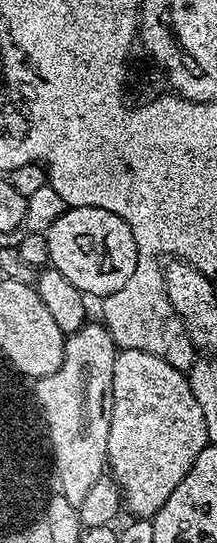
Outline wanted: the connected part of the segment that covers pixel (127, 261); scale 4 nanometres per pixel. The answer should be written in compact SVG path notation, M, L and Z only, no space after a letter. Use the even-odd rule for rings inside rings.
M74 206L62 209L62 214L50 224L49 230L44 231L49 253L48 265L52 269L63 272L75 288L79 288L86 296L98 294L104 296L111 292L119 292L127 280L131 280L131 272L137 267L137 245L135 236L131 236L131 228L115 212L107 212L103 208L91 208L90 206Z

